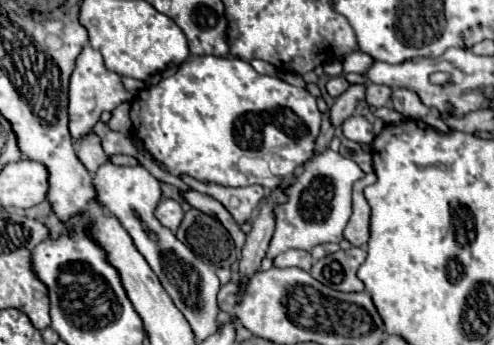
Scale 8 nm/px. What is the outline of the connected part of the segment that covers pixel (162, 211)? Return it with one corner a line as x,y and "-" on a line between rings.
163,198
155,210
155,216
159,218
159,222
167,228
171,228
173,232
177,230
177,226
181,224
181,218
183,218
183,210
181,210
181,204
175,202
175,200
169,200
169,198

